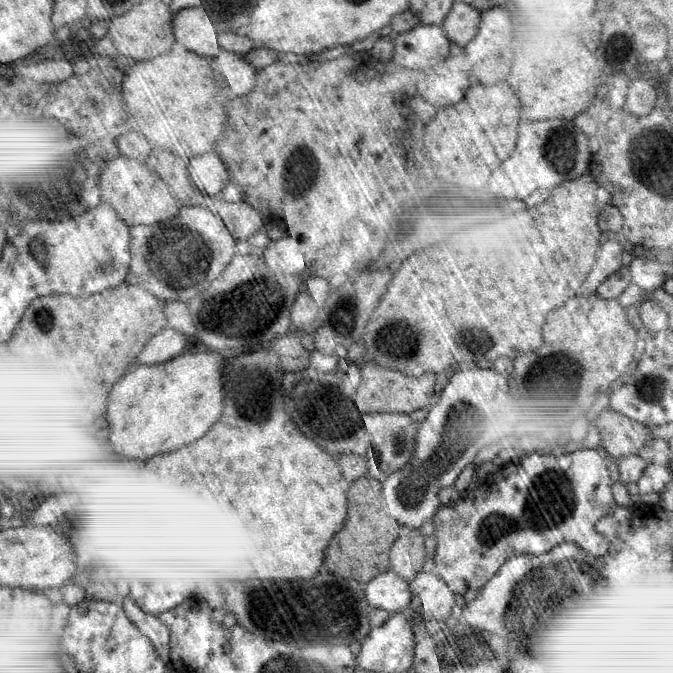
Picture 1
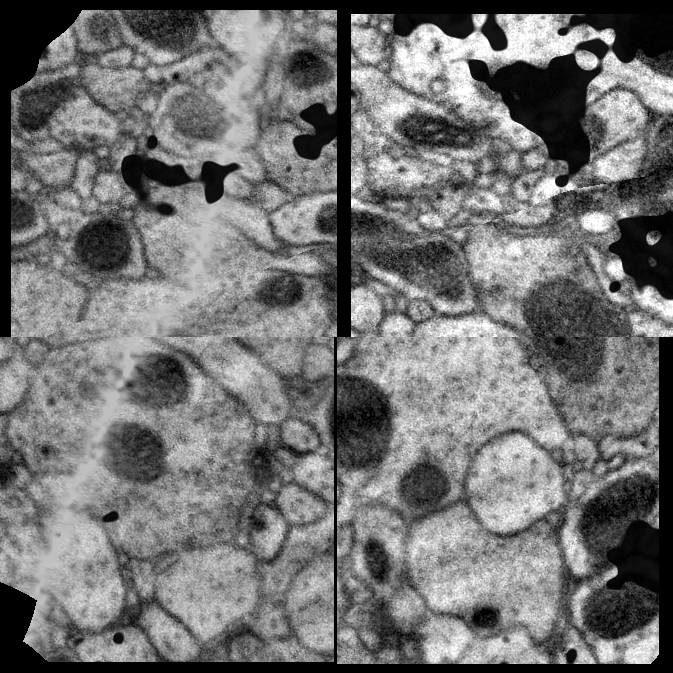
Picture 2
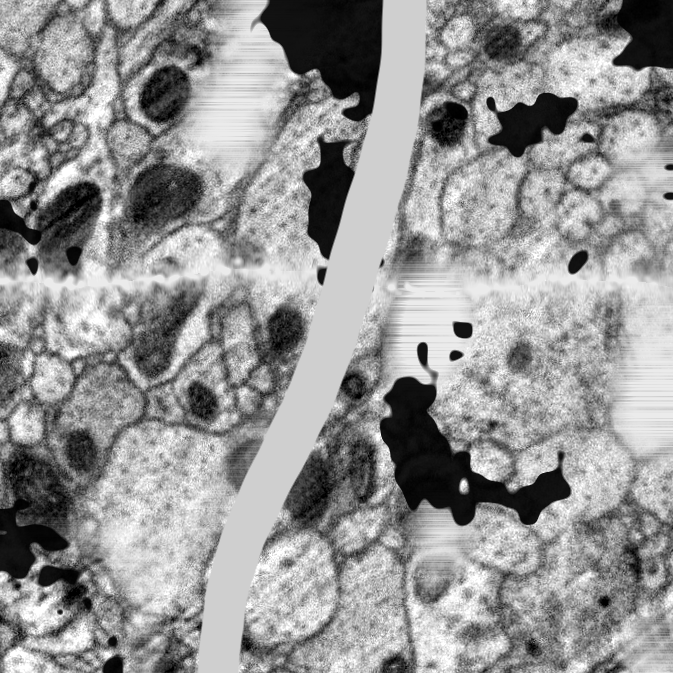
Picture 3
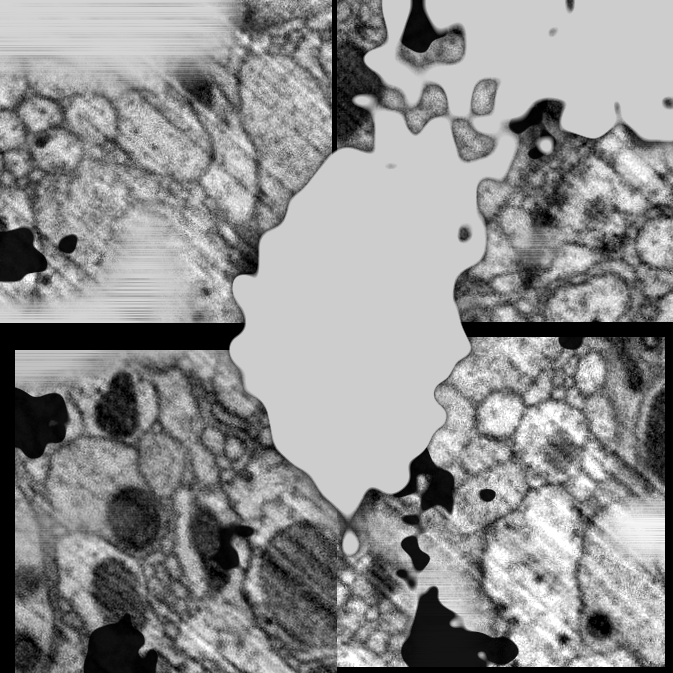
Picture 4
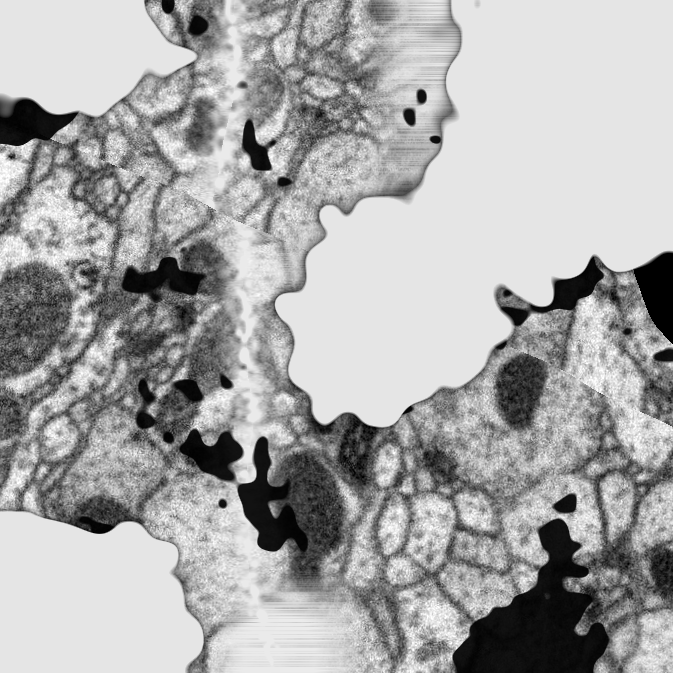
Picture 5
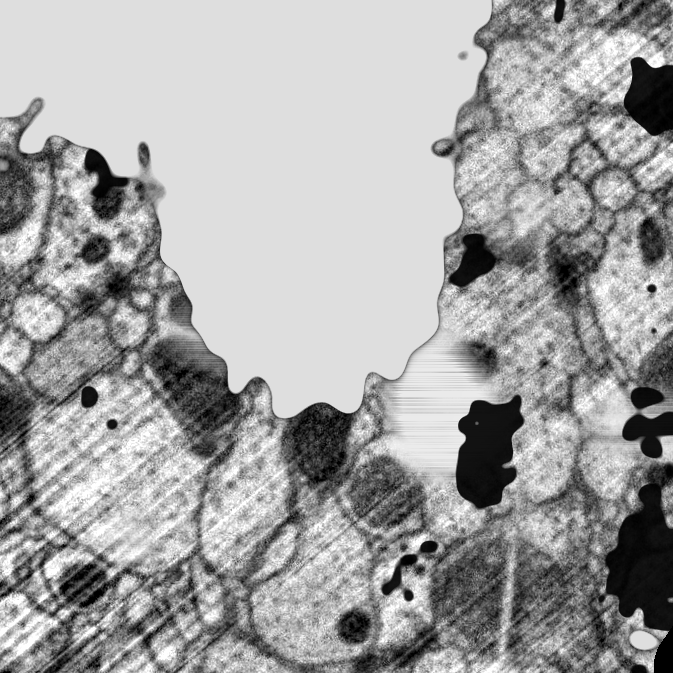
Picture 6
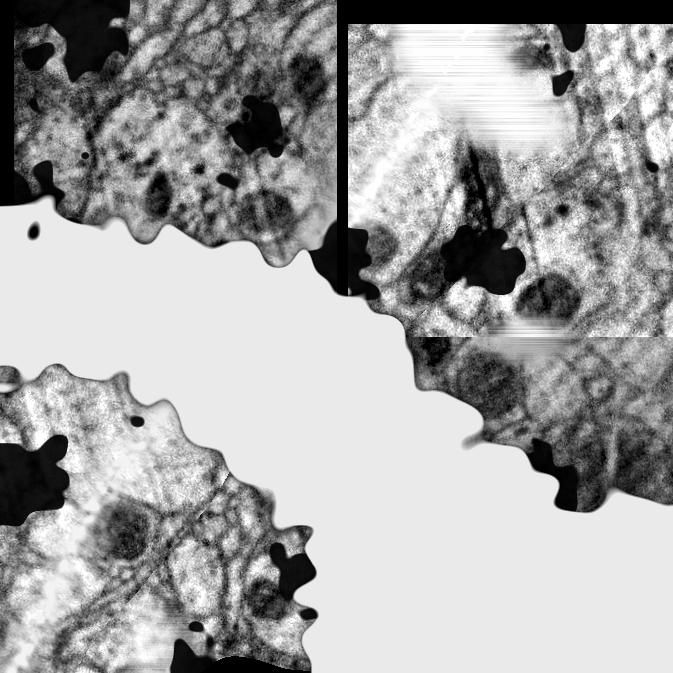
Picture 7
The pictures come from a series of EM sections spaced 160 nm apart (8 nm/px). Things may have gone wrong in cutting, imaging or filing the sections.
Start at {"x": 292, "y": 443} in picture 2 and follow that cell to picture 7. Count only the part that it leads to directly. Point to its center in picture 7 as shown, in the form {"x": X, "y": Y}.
{"x": 464, "y": 298}

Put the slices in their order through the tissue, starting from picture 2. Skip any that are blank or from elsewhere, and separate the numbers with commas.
2, 5, 4, 3, 1, 6, 7

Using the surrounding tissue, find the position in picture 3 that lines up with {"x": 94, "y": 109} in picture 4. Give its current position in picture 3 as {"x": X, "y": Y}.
{"x": 545, "y": 172}

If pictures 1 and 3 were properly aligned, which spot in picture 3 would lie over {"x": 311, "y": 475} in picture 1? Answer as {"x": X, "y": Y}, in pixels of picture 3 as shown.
{"x": 157, "y": 443}

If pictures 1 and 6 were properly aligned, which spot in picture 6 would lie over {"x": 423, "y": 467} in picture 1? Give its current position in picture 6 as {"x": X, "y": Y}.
{"x": 163, "y": 302}

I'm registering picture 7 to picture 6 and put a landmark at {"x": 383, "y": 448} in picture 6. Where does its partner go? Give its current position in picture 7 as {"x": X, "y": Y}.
{"x": 482, "y": 341}

